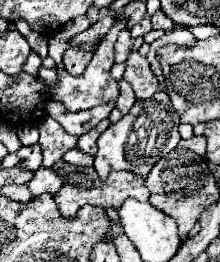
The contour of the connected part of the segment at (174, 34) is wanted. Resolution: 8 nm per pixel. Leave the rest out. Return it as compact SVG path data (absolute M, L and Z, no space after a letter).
M177 28L173 31L164 34L159 39L155 40L150 44L150 50L147 54L147 60L150 63L153 73L156 75L160 88L165 87L164 77L160 68L160 64L156 59L158 48L166 44L176 44L178 46L189 46L195 43L197 39L192 35L192 33L187 30L187 28Z

